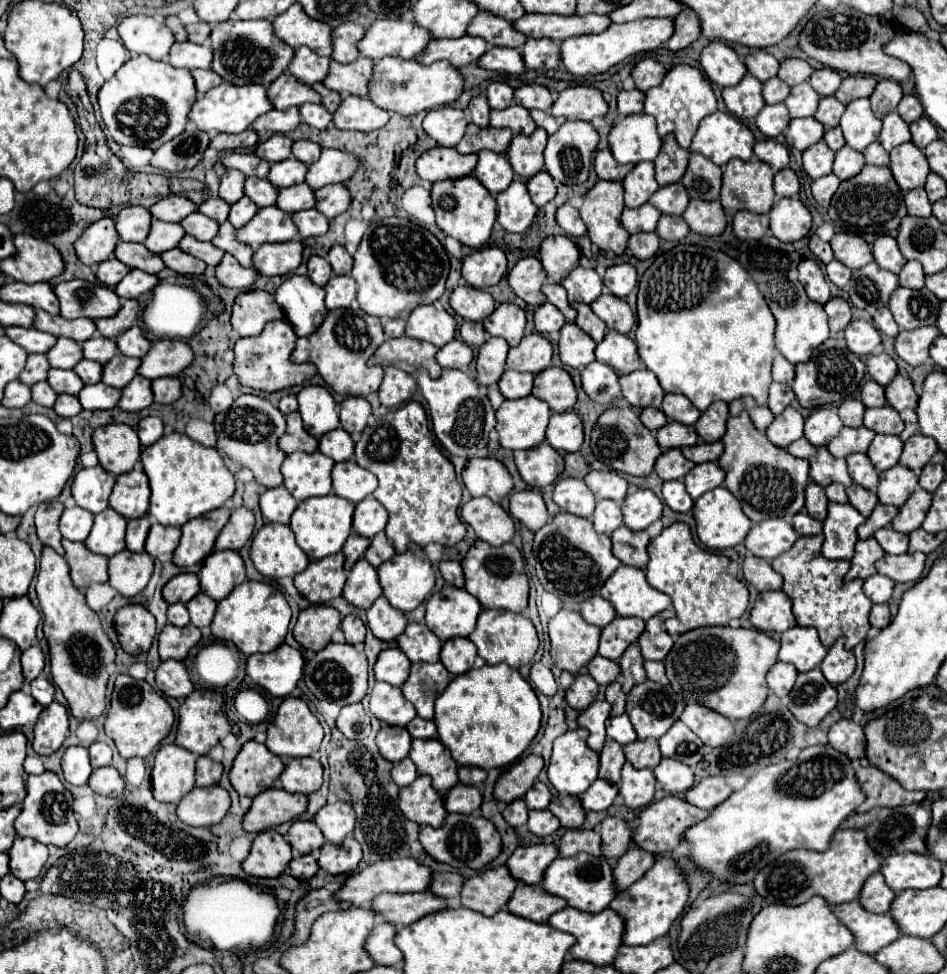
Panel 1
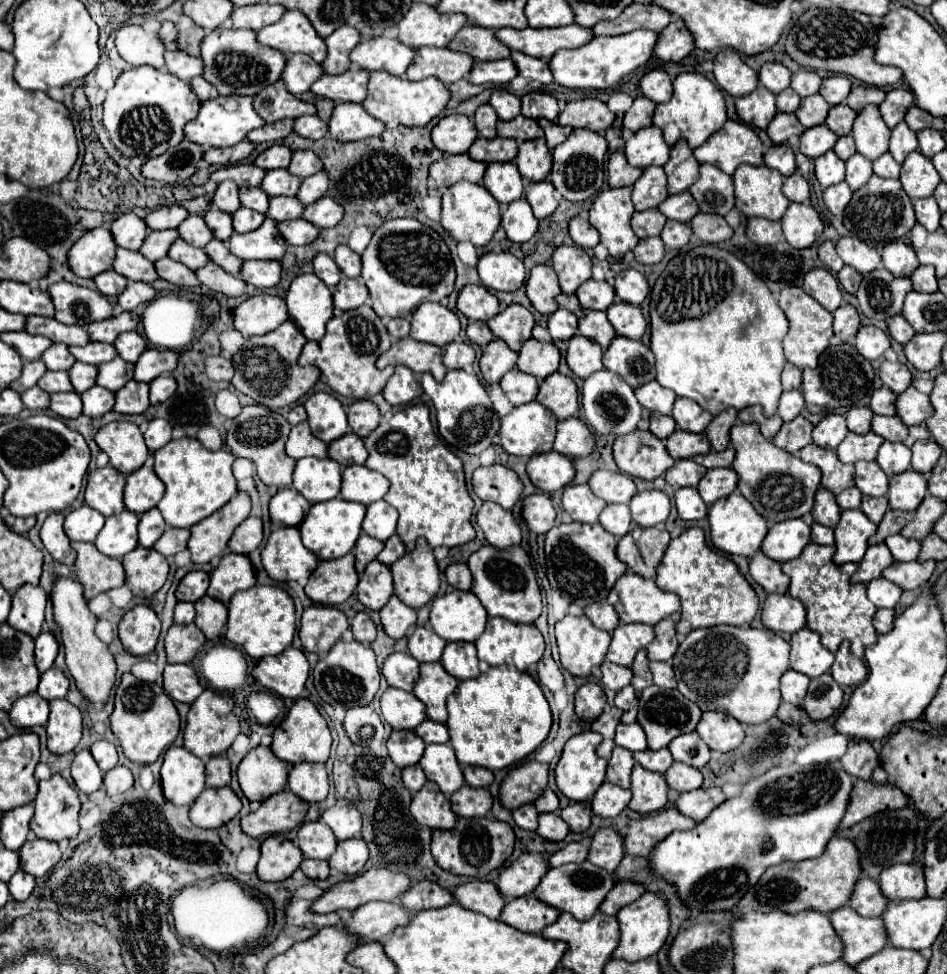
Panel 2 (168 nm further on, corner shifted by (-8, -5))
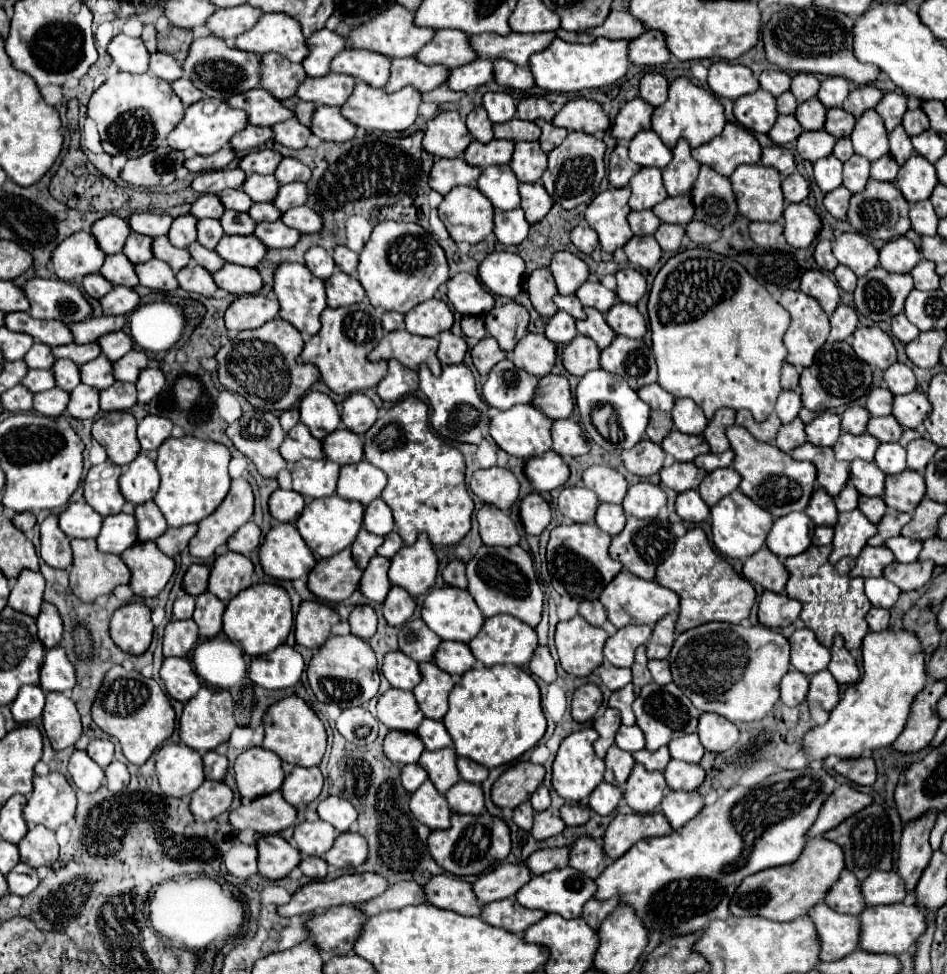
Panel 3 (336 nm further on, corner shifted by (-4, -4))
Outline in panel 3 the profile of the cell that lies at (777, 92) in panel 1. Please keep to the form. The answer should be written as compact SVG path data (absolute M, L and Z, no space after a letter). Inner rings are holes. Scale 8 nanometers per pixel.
M786 91L786 93L782 93L782 95L776 99L776 105L778 105L778 113L788 115L788 113L794 113L794 111L796 111L798 101L794 99L794 95L792 95L790 91Z

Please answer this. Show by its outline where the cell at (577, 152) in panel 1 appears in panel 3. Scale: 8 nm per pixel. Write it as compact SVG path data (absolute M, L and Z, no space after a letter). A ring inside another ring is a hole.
M570 131L568 137L562 141L562 145L558 145L554 151L548 153L548 169L542 175L542 185L552 195L552 199L560 203L564 209L574 209L582 203L588 203L596 195L600 181L606 175L604 151L606 151L604 141L596 139L594 135Z

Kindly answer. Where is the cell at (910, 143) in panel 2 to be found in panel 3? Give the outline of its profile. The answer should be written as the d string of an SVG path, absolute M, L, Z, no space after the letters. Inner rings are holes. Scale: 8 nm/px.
M898 125L898 127L888 135L888 139L890 139L890 155L896 159L898 165L904 165L906 159L914 153L914 147L912 147L910 137L906 135L904 127Z

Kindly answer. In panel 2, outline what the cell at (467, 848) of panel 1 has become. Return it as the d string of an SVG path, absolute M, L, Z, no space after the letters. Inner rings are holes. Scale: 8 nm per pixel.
M458 818L452 830L432 834L432 856L440 868L470 878L482 878L500 868L514 850L514 830L496 818Z

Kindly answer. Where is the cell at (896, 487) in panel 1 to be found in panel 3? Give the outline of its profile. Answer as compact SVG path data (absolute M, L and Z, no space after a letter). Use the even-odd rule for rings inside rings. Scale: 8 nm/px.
M906 469L898 475L886 477L886 491L884 491L884 503L894 511L912 513L916 505L922 501L926 493L926 485L920 473Z

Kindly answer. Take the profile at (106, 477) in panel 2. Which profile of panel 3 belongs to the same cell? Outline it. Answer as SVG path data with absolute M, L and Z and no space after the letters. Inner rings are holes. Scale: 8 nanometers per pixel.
M104 461L100 465L94 465L84 479L84 499L102 517L122 511L124 497L118 489L118 477L120 467Z

